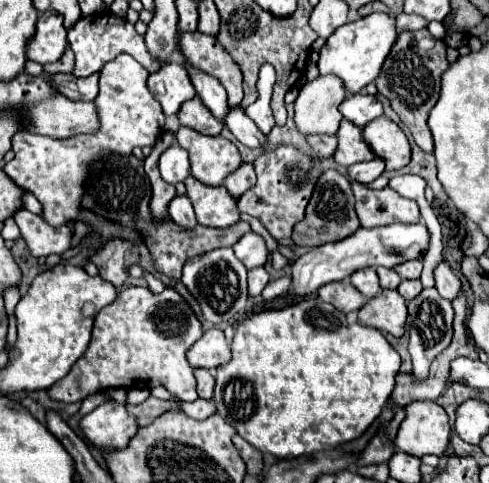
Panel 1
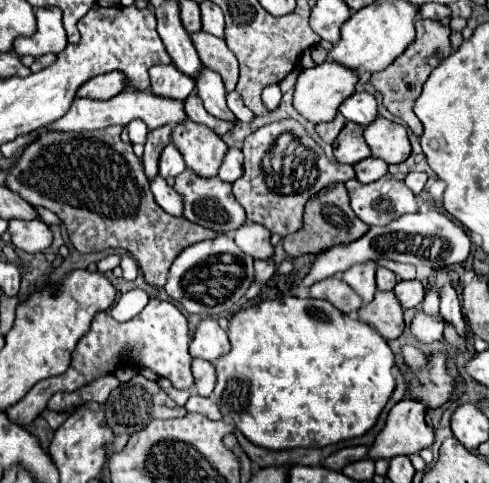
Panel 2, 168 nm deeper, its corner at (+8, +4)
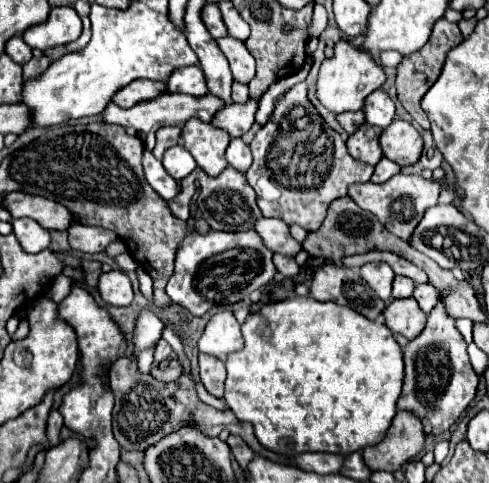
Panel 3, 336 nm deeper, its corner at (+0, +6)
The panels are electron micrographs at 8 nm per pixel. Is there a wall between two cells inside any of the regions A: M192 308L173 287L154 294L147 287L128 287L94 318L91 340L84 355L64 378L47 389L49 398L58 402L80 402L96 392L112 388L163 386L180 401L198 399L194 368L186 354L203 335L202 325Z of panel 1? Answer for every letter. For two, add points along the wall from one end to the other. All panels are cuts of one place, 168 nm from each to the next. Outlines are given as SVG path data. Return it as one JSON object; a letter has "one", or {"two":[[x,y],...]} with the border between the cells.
{"A":"one"}

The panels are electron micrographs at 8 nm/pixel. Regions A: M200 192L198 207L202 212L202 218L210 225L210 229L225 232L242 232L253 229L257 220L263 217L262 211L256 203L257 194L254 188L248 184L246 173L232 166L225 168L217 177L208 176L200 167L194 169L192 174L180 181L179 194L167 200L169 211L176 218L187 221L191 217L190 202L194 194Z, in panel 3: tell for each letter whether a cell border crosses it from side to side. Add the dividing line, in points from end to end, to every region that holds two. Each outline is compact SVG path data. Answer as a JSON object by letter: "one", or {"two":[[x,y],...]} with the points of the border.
{"A":"one"}

